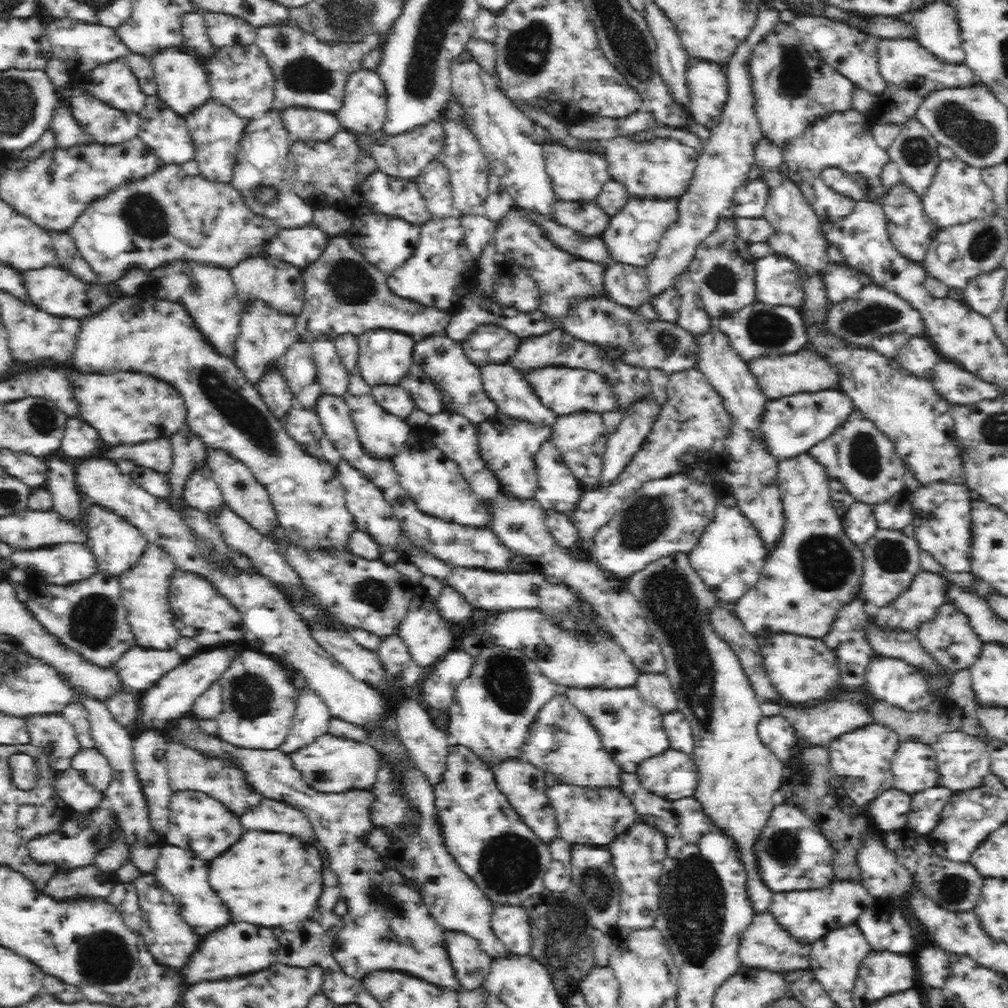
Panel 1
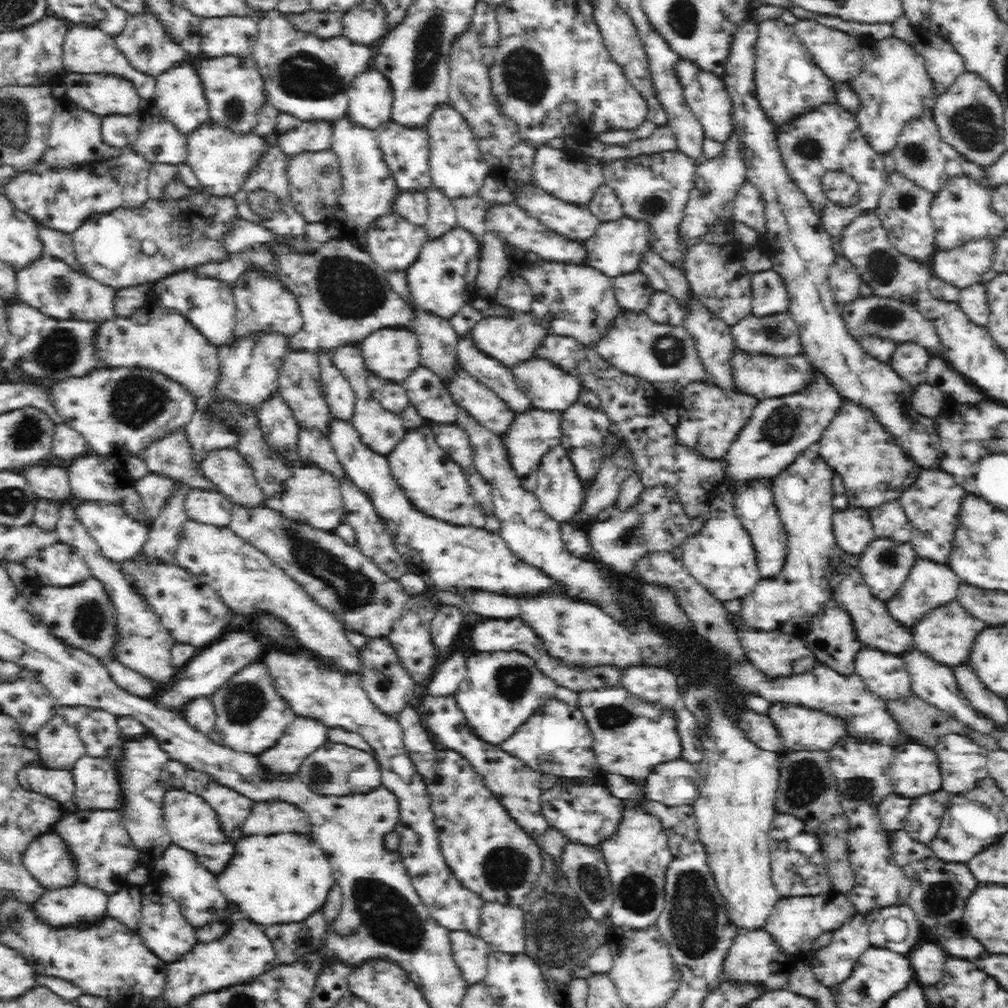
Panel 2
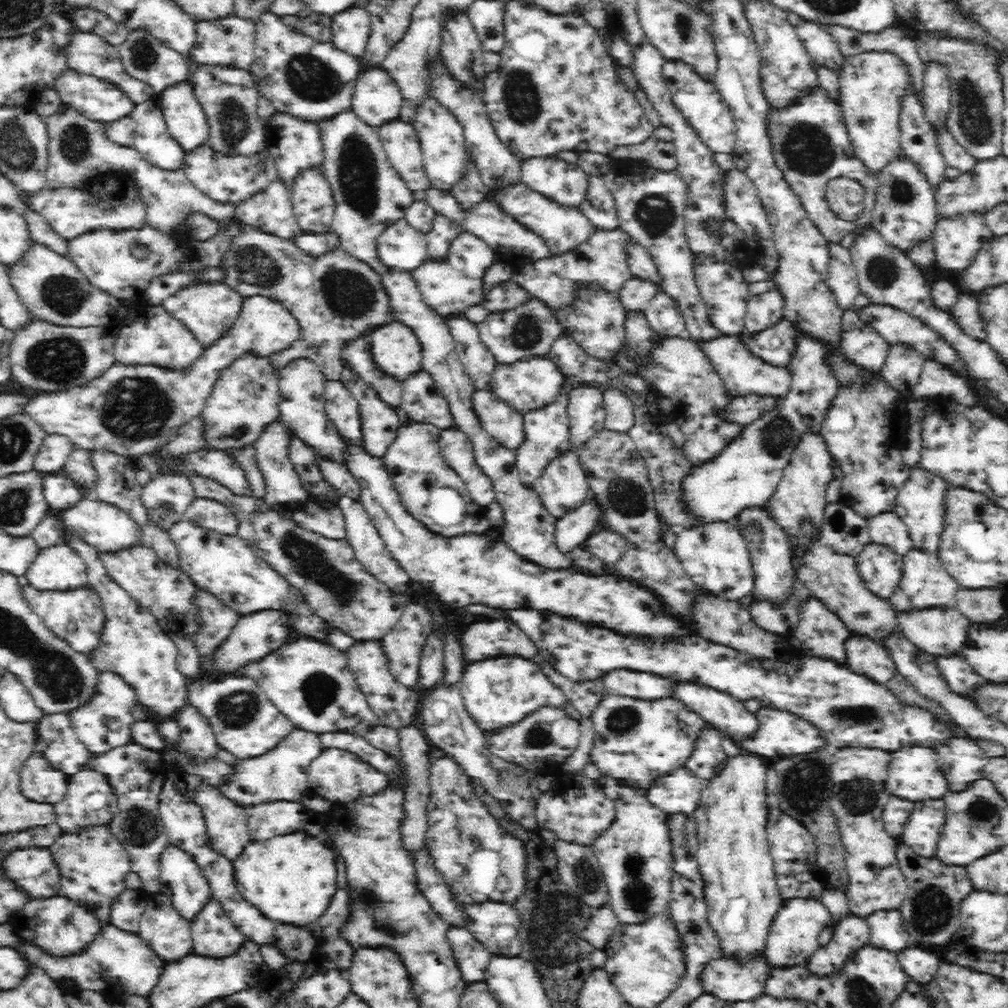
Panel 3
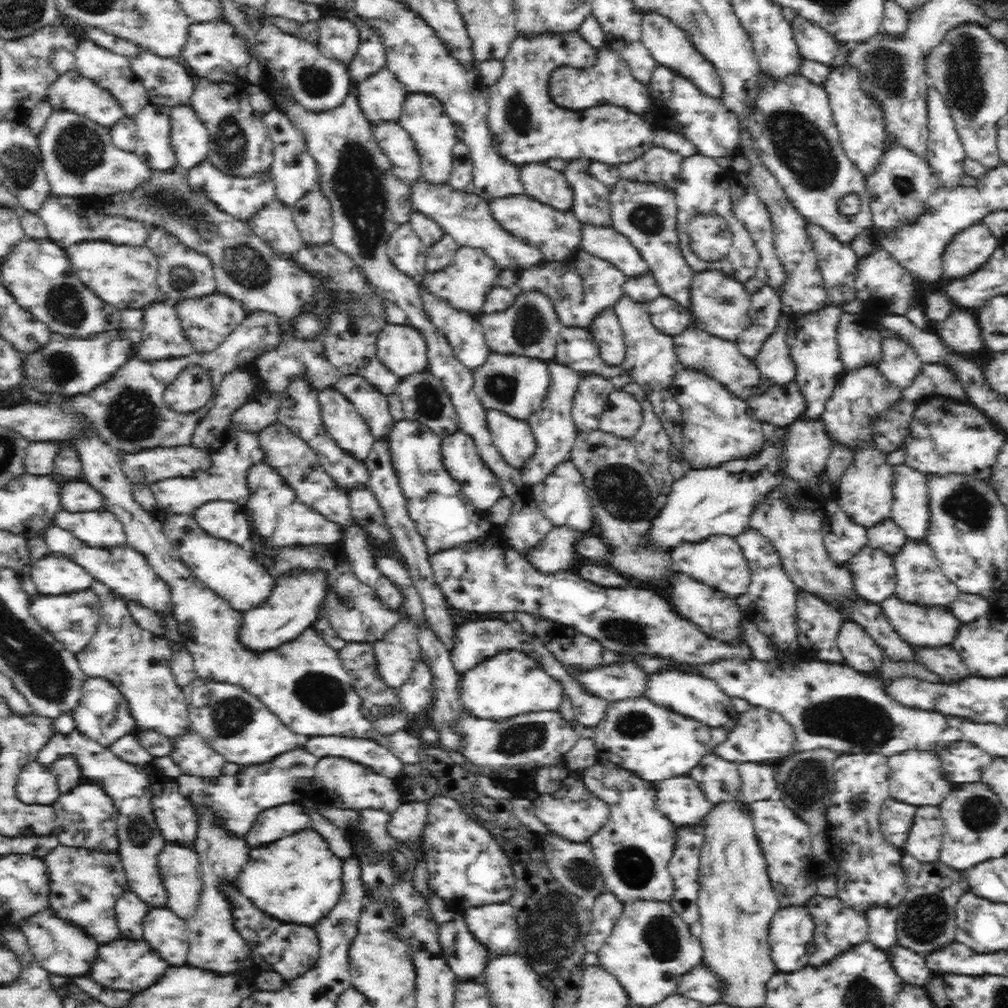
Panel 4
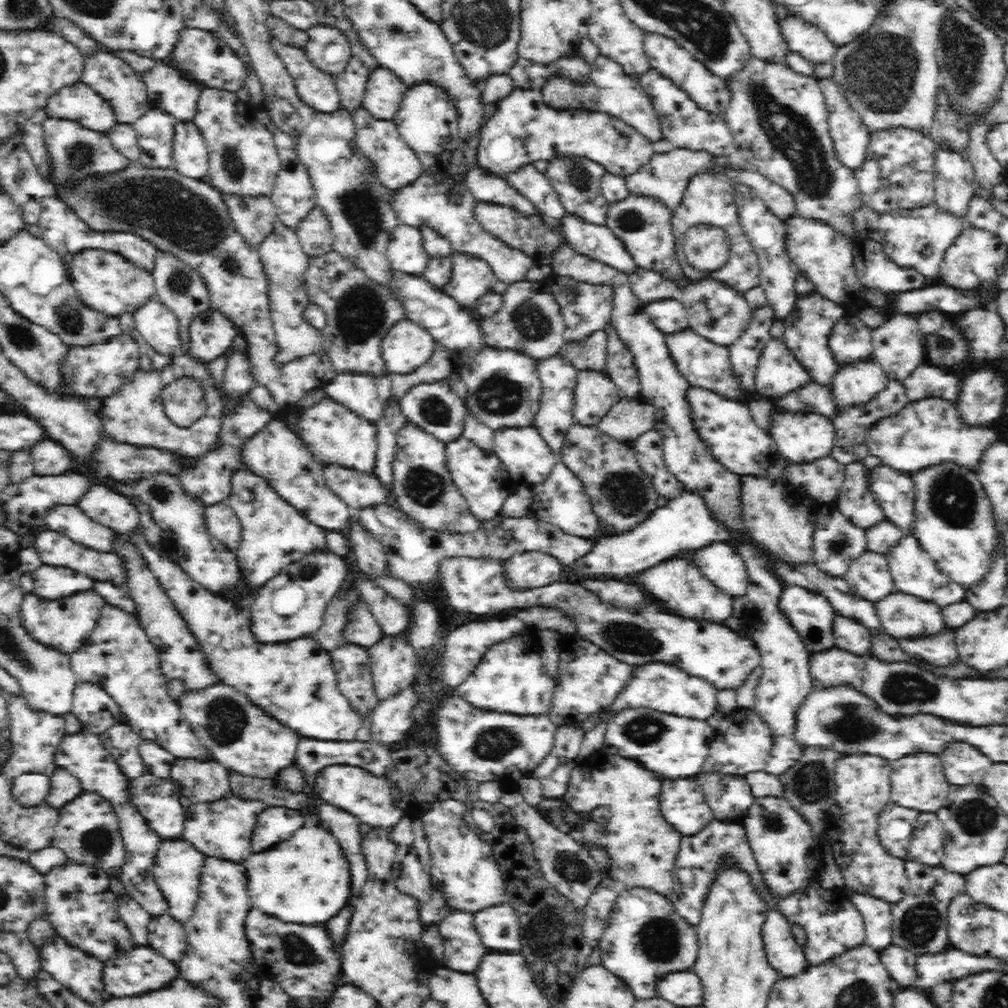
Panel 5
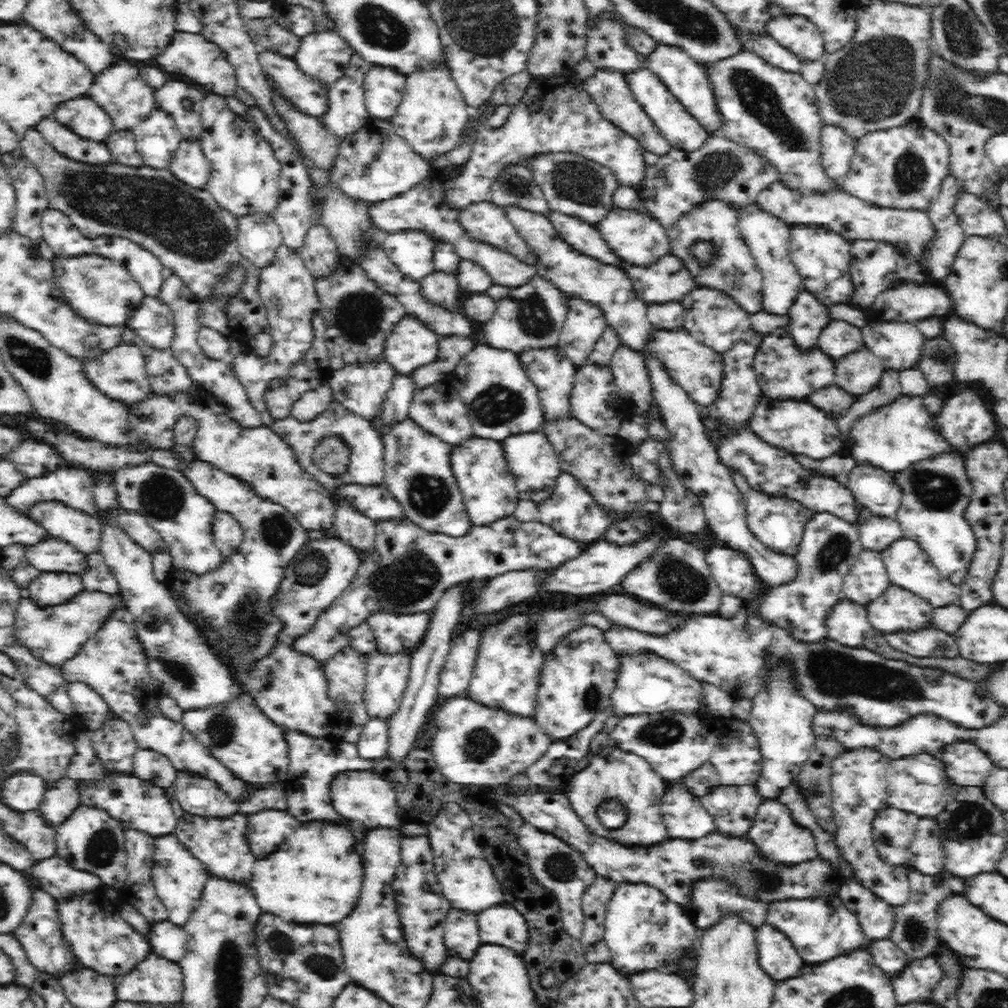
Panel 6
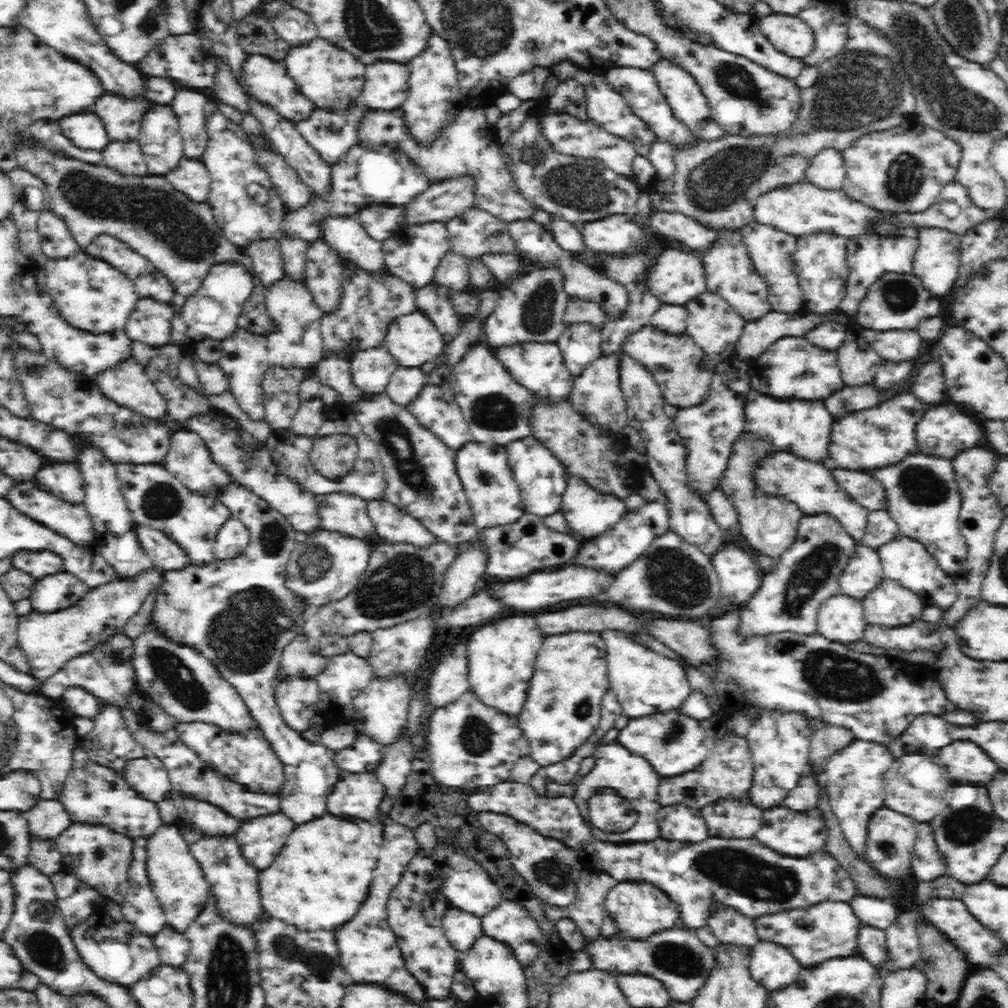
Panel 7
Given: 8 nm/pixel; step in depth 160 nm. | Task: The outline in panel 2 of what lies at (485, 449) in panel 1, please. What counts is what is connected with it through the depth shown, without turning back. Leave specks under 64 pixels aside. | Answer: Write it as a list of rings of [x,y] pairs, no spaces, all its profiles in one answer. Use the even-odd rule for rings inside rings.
[[[534,408],[528,412],[516,413],[511,424],[508,425],[507,431],[498,434],[505,446],[509,466],[516,473],[517,481],[524,490],[535,492],[537,487],[537,466],[540,464],[540,458],[547,450],[560,444],[560,423],[560,412]]]

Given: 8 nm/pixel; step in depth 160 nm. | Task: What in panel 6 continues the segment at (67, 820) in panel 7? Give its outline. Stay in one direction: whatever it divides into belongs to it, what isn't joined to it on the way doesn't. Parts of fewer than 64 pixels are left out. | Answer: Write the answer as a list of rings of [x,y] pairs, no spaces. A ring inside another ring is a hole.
[[[68,776],[55,780],[51,787],[47,787],[44,799],[40,803],[39,809],[42,817],[48,819],[54,826],[64,822],[64,819],[80,804],[80,792],[81,789],[77,780],[71,779]]]

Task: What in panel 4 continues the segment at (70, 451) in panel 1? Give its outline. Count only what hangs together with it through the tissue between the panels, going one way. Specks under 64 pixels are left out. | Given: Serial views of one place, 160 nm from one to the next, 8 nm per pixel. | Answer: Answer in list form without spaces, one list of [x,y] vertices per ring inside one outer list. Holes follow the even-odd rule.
[[[34,441],[28,446],[24,456],[26,473],[35,475],[52,475],[55,472],[56,456],[60,446],[55,441]]]

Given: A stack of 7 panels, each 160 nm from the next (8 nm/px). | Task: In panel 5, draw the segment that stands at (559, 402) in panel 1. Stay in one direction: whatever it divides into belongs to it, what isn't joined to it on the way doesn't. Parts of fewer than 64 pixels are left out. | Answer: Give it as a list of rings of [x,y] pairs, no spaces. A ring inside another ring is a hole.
[[[484,347],[472,364],[457,365],[468,385],[468,407],[486,425],[496,430],[502,427],[521,427],[533,424],[542,396],[542,379],[536,359],[518,351]]]

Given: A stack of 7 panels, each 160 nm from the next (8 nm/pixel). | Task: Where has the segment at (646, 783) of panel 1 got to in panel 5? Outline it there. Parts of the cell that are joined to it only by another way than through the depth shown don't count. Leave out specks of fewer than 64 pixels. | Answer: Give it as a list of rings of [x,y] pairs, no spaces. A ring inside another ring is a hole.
[[[695,779],[662,780],[659,809],[682,836],[696,834],[715,818]]]

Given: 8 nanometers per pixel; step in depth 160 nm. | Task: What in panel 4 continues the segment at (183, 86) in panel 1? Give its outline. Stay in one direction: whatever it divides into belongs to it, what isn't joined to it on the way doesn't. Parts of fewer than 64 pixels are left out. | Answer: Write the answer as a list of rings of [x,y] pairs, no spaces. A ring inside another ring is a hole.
[[[189,104],[170,108],[171,143],[180,169],[193,168],[207,157],[211,135]]]

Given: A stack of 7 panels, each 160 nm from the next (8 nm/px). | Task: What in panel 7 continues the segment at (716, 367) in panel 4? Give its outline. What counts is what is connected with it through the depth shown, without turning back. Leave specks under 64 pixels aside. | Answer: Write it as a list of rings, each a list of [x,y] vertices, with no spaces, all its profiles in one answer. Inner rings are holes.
[[[646,325],[628,336],[623,352],[632,355],[652,371],[665,402],[670,405],[678,408],[698,406],[710,394],[717,360],[700,348],[686,332],[670,334]]]

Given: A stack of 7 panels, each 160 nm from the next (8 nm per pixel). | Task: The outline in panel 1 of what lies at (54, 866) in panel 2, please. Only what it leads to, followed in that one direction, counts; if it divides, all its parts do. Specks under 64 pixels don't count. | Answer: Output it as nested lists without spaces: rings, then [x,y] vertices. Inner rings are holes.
[[[96,807],[95,809],[80,812],[73,811],[69,818],[66,818],[56,832],[40,837],[34,837],[27,842],[29,856],[39,863],[56,863],[58,870],[66,870],[70,867],[84,866],[94,863],[94,858],[118,838],[121,832],[118,815],[116,811],[108,808]]]

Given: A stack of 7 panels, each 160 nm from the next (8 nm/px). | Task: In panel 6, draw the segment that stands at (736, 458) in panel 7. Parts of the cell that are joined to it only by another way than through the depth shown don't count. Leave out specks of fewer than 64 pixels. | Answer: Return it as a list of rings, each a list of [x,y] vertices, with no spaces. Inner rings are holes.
[[[734,472],[732,479],[744,497],[746,517],[751,533],[754,533],[756,538],[770,551],[798,555],[805,536],[805,529],[816,513],[794,499],[783,498],[768,494],[764,490],[754,489],[738,472]]]

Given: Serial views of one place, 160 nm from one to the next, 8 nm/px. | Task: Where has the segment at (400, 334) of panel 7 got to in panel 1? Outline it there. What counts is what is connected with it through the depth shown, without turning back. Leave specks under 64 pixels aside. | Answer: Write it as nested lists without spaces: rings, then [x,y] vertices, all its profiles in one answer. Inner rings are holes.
[[[372,329],[358,336],[359,351],[357,365],[360,376],[366,384],[398,385],[400,379],[412,365],[412,351],[415,337],[392,329]]]

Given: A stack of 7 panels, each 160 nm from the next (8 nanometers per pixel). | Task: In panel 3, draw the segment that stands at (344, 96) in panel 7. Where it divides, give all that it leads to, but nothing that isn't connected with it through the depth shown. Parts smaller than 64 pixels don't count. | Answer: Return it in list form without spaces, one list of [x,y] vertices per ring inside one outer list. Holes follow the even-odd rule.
[[[355,5],[332,15],[331,42],[340,50],[362,57],[372,32],[372,15],[366,7]]]

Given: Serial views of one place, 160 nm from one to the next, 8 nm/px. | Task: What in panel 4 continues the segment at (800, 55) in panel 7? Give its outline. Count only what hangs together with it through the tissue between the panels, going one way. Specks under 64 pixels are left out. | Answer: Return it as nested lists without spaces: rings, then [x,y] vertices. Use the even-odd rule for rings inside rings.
[[[798,14],[791,21],[791,26],[800,54],[805,60],[833,65],[841,47],[831,32]]]

